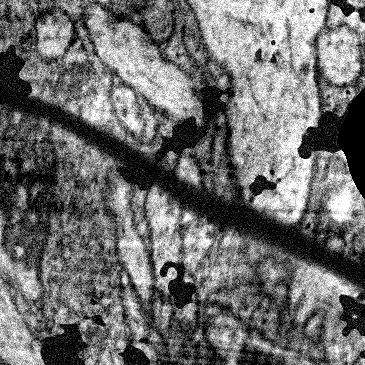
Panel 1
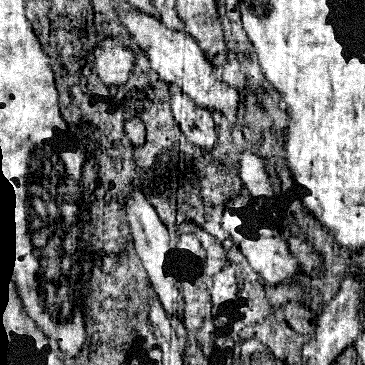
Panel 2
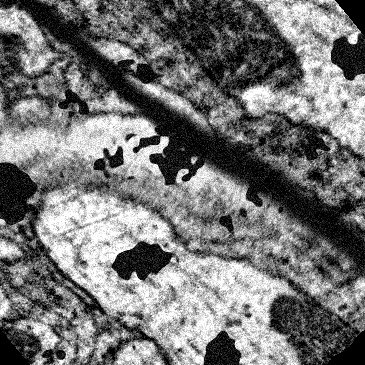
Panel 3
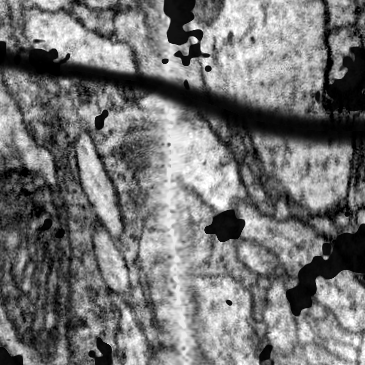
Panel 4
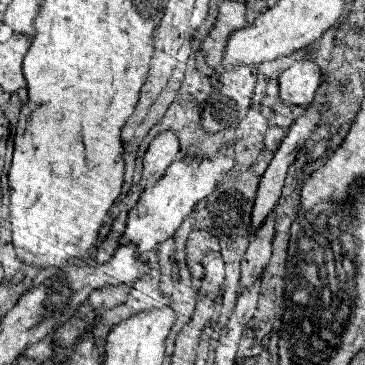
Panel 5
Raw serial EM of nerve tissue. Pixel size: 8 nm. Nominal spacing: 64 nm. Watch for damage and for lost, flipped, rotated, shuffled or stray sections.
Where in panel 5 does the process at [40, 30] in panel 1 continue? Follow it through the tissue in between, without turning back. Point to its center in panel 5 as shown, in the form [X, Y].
[300, 81]

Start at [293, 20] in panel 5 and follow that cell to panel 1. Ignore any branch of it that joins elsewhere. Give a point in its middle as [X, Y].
[127, 48]

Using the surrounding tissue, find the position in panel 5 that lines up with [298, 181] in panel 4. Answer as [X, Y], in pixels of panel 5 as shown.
[64, 233]

